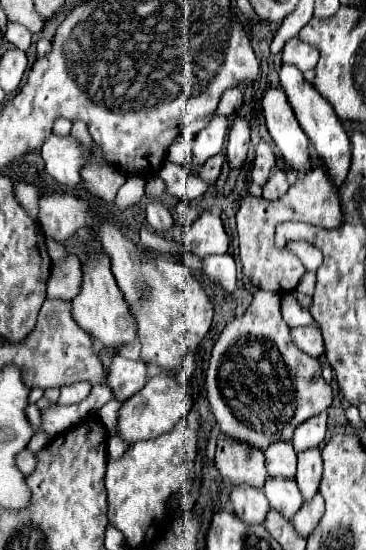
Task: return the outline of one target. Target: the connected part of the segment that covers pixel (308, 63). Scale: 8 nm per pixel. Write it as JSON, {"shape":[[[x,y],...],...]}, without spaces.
{"shape":[[[297,38],[287,40],[283,46],[283,64],[295,64],[299,70],[313,70],[319,60],[317,48],[311,44],[305,44]]]}

